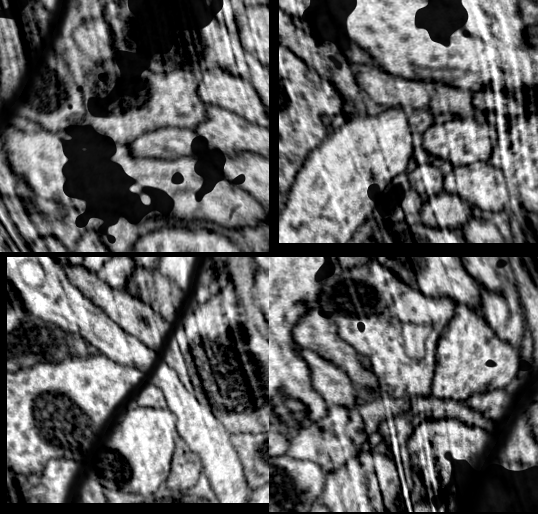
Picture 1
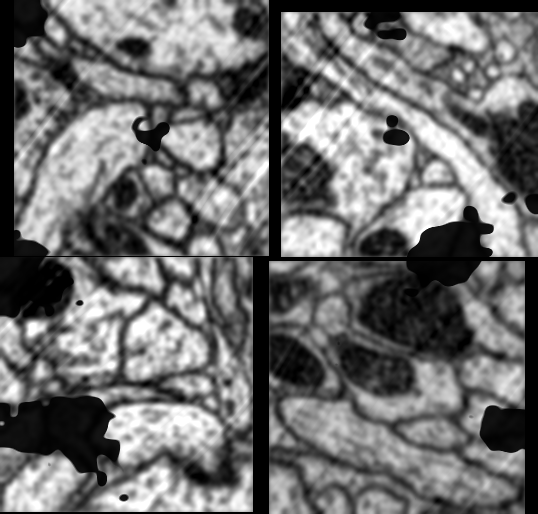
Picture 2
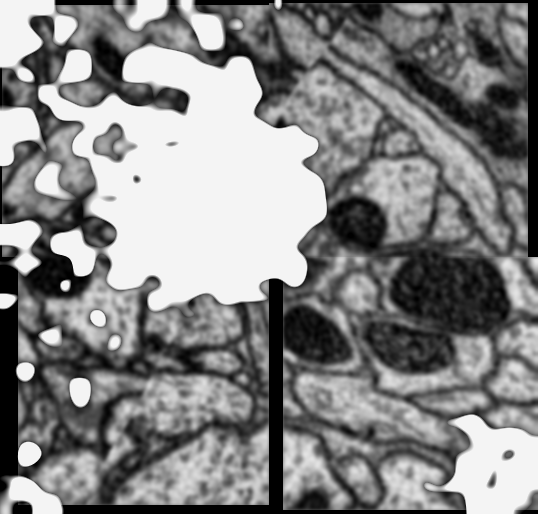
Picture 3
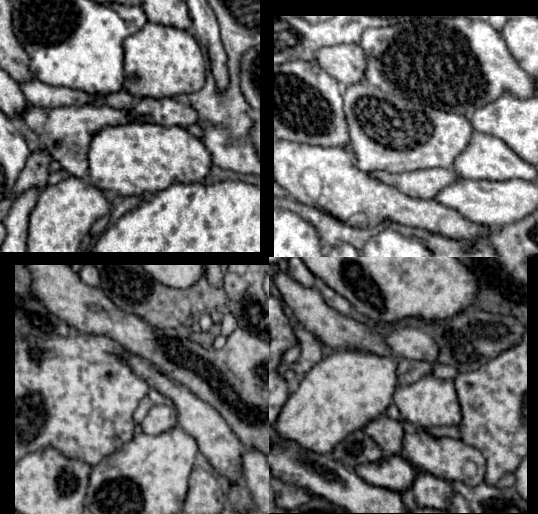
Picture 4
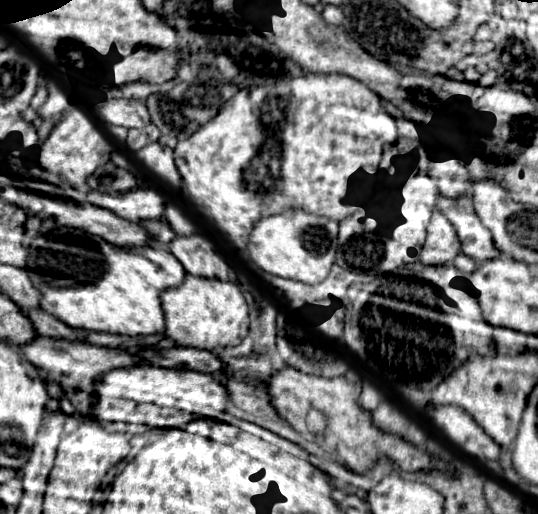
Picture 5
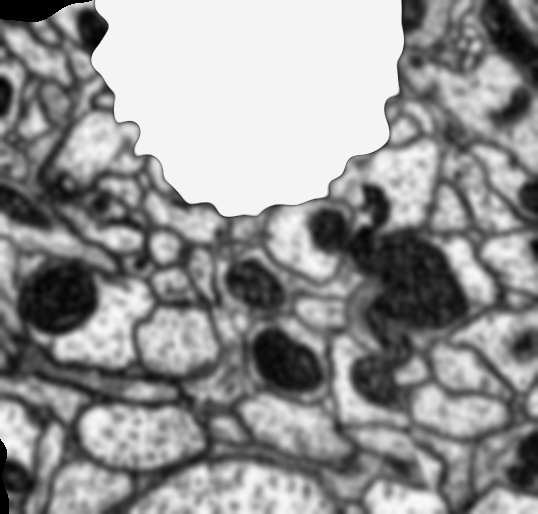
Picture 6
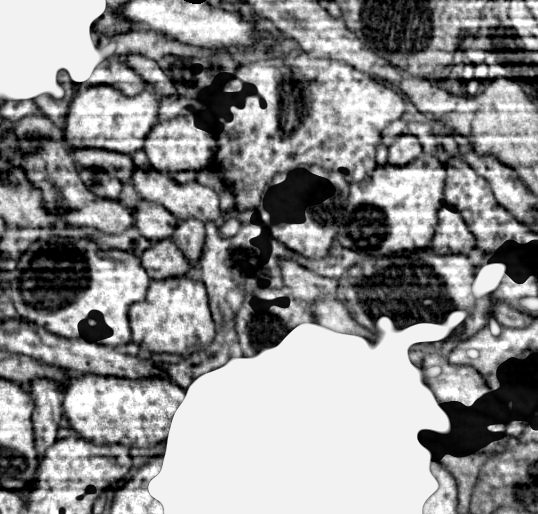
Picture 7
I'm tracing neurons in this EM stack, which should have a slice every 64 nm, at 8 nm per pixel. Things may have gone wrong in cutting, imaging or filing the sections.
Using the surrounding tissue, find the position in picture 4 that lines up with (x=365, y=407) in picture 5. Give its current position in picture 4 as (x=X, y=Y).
(x=353, y=167)

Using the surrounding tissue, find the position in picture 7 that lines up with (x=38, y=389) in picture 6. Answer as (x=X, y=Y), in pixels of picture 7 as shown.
(x=33, y=368)

